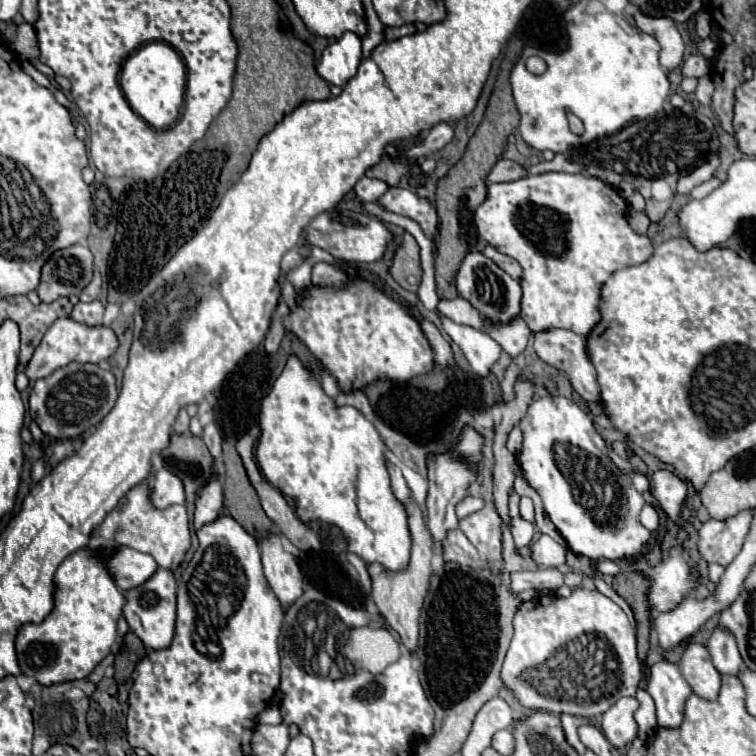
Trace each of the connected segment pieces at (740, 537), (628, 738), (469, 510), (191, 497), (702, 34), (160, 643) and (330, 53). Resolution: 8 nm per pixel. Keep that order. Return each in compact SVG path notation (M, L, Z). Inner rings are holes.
M743 510L741 514L727 518L727 520L707 520L707 522L703 522L699 532L697 532L699 534L701 560L705 560L707 564L715 562L715 564L721 564L721 566L729 566L729 562L733 562L733 558L741 552L741 546L743 546L745 536L751 528L753 516L755 516L755 510Z
M619 698L603 716L601 716L601 730L605 738L615 746L623 748L633 742L637 736L637 722L635 710L639 708L637 698Z
M465 496L459 504L457 504L457 516L459 518L465 518L477 510L481 510L485 506L485 502L481 498L475 498L475 496Z
M171 434L169 446L161 452L161 456L163 456L167 470L173 470L173 474L177 474L183 480L185 492L187 492L187 502L195 502L195 494L211 476L211 464L213 464L213 458L211 458L207 446L203 444L203 440L193 434Z
M699 10L695 14L695 30L699 38L707 38L711 34L711 16L705 10Z
M159 568L147 582L125 592L123 616L129 628L141 638L145 648L161 650L169 646L175 630L175 590L177 590L177 584L175 584L173 572Z
M345 32L339 40L333 40L317 64L317 72L329 84L345 86L355 74L363 60L361 36L353 32Z

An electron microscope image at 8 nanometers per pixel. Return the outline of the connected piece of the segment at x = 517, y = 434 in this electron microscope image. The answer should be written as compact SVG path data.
M515 426L515 428L511 430L509 440L507 440L507 448L509 448L509 452L515 454L515 456L521 452L521 430L519 430L519 426Z

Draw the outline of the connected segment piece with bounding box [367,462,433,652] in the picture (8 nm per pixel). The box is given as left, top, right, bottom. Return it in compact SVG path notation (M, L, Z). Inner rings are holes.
M387 462L389 474L391 474L391 490L395 494L395 498L405 506L407 518L409 518L409 532L411 532L411 560L409 566L401 572L391 572L385 570L379 562L369 564L369 576L373 580L373 600L379 608L379 612L383 614L383 618L387 620L387 624L401 636L403 644L413 652L417 648L417 636L419 636L419 612L423 606L423 598L425 598L425 590L429 586L429 578L431 578L431 558L433 558L433 536L429 534L423 510L415 504L413 494L401 474L401 468L397 468L393 462Z

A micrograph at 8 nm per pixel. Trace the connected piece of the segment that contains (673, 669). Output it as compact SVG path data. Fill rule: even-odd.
M661 660L653 664L647 692L655 700L659 726L679 726L683 722L685 700L693 690L685 682L679 664L671 660Z

